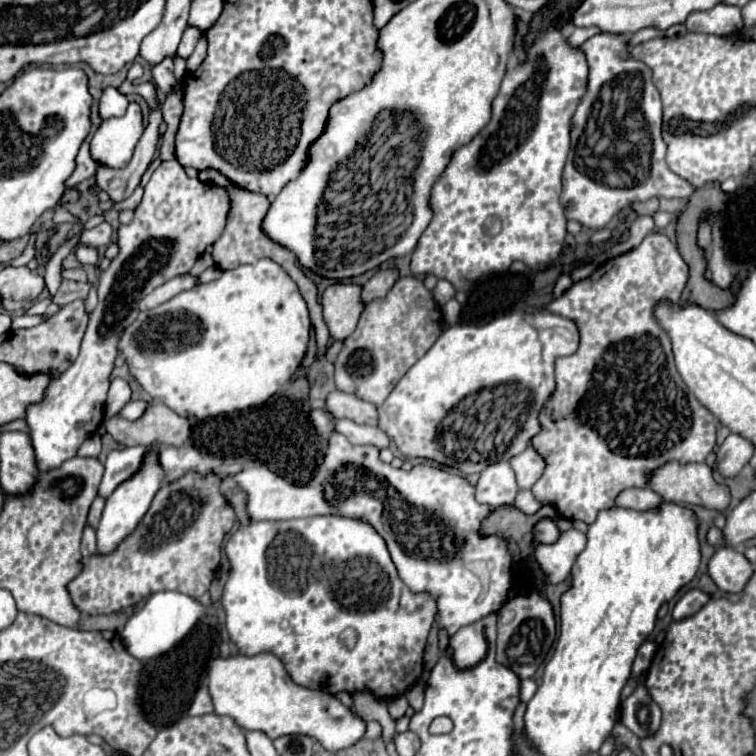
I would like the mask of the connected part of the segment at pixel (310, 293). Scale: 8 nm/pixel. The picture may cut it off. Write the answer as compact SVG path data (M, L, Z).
M233 184L229 186L229 198L231 198L231 210L227 214L227 226L225 226L221 238L213 244L213 260L215 260L215 264L221 270L233 270L233 268L237 268L241 264L255 264L261 258L271 258L273 262L277 262L295 280L295 284L299 286L299 290L301 290L301 294L303 294L303 298L305 298L305 302L309 306L309 312L311 312L311 324L315 328L315 340L317 340L319 352L325 354L325 346L329 342L329 334L327 334L327 326L323 324L323 316L321 316L321 306L317 302L315 284L303 274L303 270L297 264L297 258L287 248L271 242L261 230L263 216L269 210L269 198L263 198L263 194L251 194L251 192L247 192L243 188L237 188Z

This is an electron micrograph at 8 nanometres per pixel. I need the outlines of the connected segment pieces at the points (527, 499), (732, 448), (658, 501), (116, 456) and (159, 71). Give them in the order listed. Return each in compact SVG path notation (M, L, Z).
M520 491L515 498L514 505L528 515L535 514L542 506L531 492Z
M731 434L727 436L727 440L719 446L717 450L717 464L715 464L715 470L721 474L721 476L735 476L739 474L739 470L751 460L753 456L753 444L747 442L745 438L737 436L737 434Z
M651 488L623 490L623 494L619 494L617 498L617 506L633 508L633 510L659 510L661 504L663 504L663 498Z
M131 446L131 448L113 450L105 462L105 476L99 488L99 496L109 498L119 484L123 484L133 474L137 474L147 450L149 450L147 446Z
M165 58L159 66L155 66L153 72L153 78L155 78L155 84L159 86L159 90L169 96L175 88L175 78L173 78L173 58Z

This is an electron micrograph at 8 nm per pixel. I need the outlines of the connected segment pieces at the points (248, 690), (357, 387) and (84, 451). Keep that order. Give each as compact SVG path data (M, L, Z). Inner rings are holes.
M273 654L215 658L209 668L209 692L215 714L231 716L245 730L263 730L271 740L287 734L305 734L315 738L325 750L339 752L357 744L367 730L367 722L331 694L295 684Z
M415 276L399 278L385 298L367 304L355 332L343 340L343 348L335 360L337 390L359 394L359 398L379 406L395 388L395 382L399 382L439 338L443 326L433 318L433 310L433 292Z
M93 434L91 438L87 438L83 442L83 446L79 448L79 456L99 456L101 452L101 436Z

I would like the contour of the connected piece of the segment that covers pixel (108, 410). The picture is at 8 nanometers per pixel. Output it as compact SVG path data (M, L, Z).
M113 378L111 386L109 386L109 394L107 394L107 402L105 402L105 418L117 416L119 410L129 402L131 398L131 388L123 378Z

